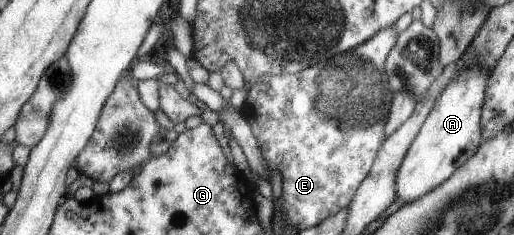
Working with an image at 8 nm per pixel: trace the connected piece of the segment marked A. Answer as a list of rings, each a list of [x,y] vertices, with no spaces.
[[[472,55],[466,65],[450,77],[401,162],[397,173],[397,199],[400,203],[410,204],[433,192],[477,152],[482,140],[481,109],[490,72],[480,57]]]

